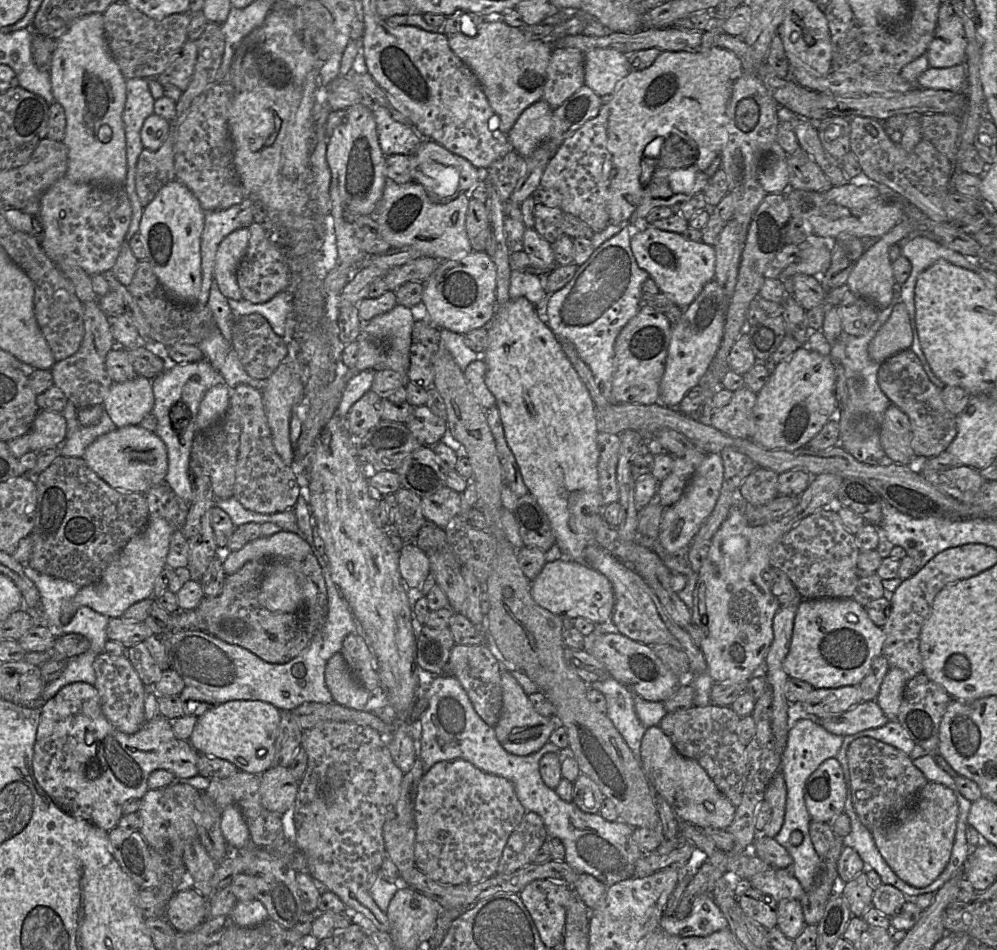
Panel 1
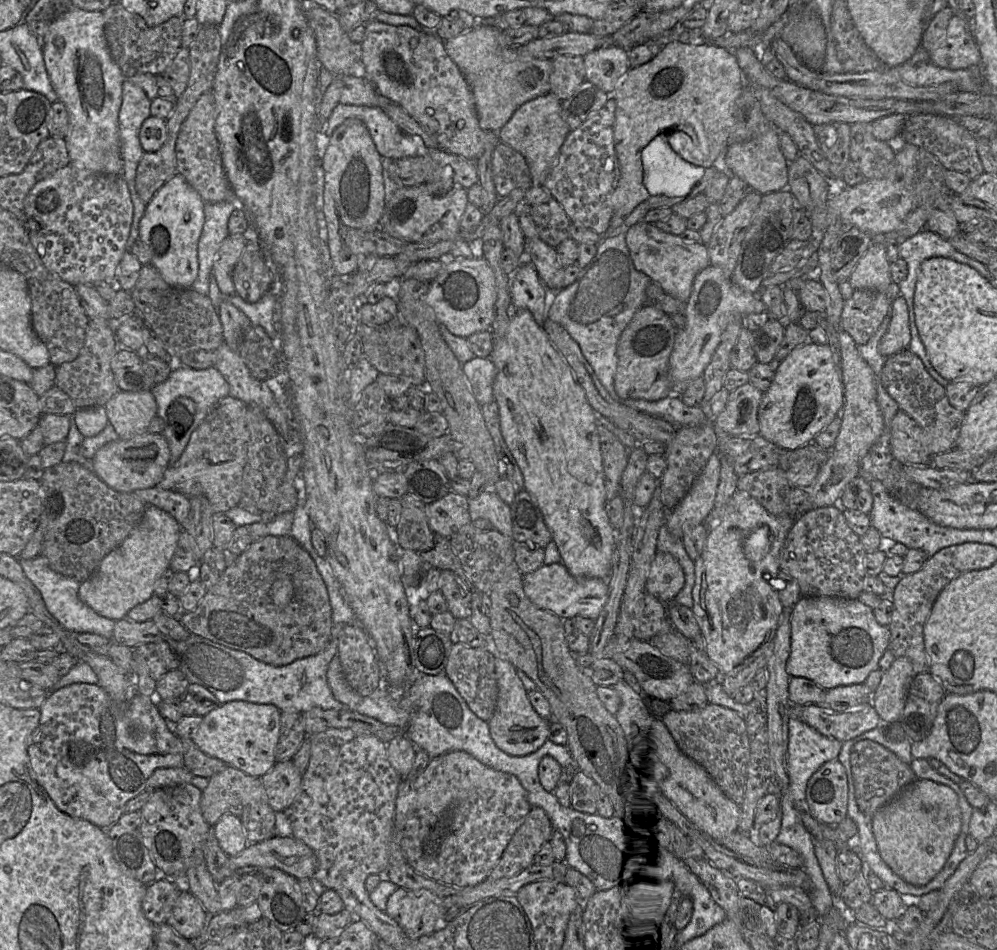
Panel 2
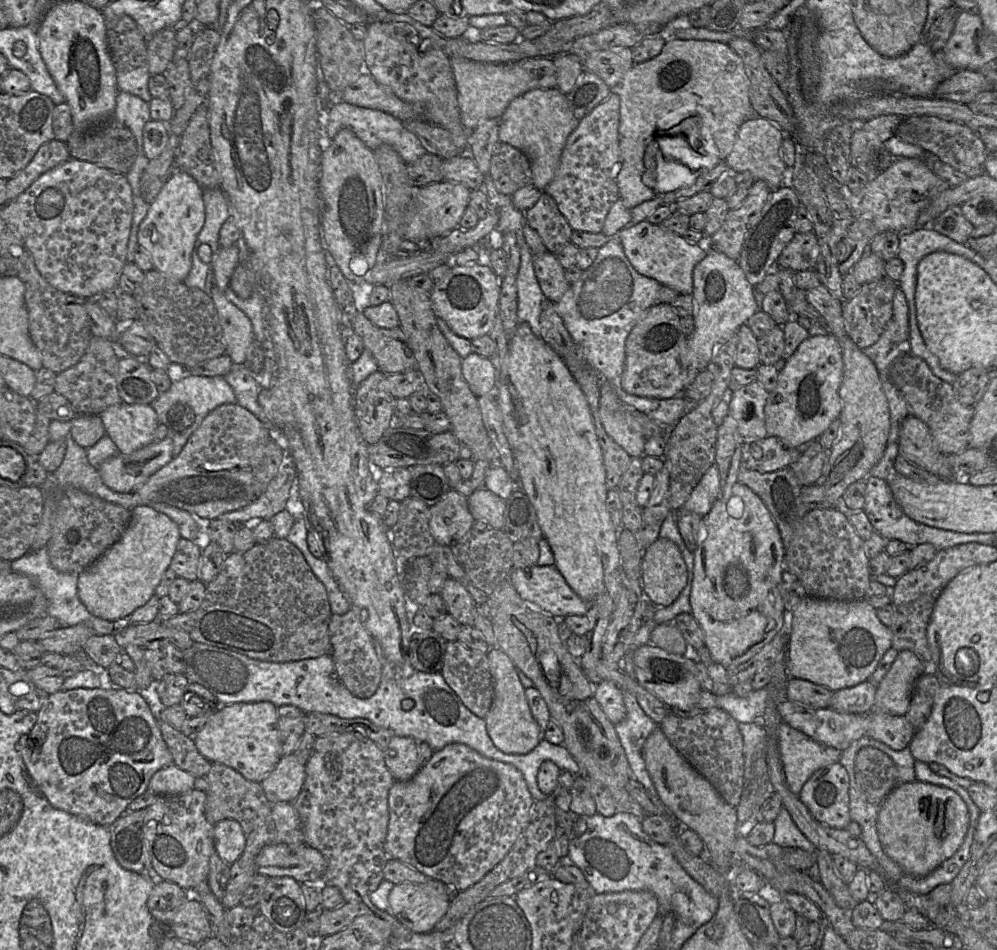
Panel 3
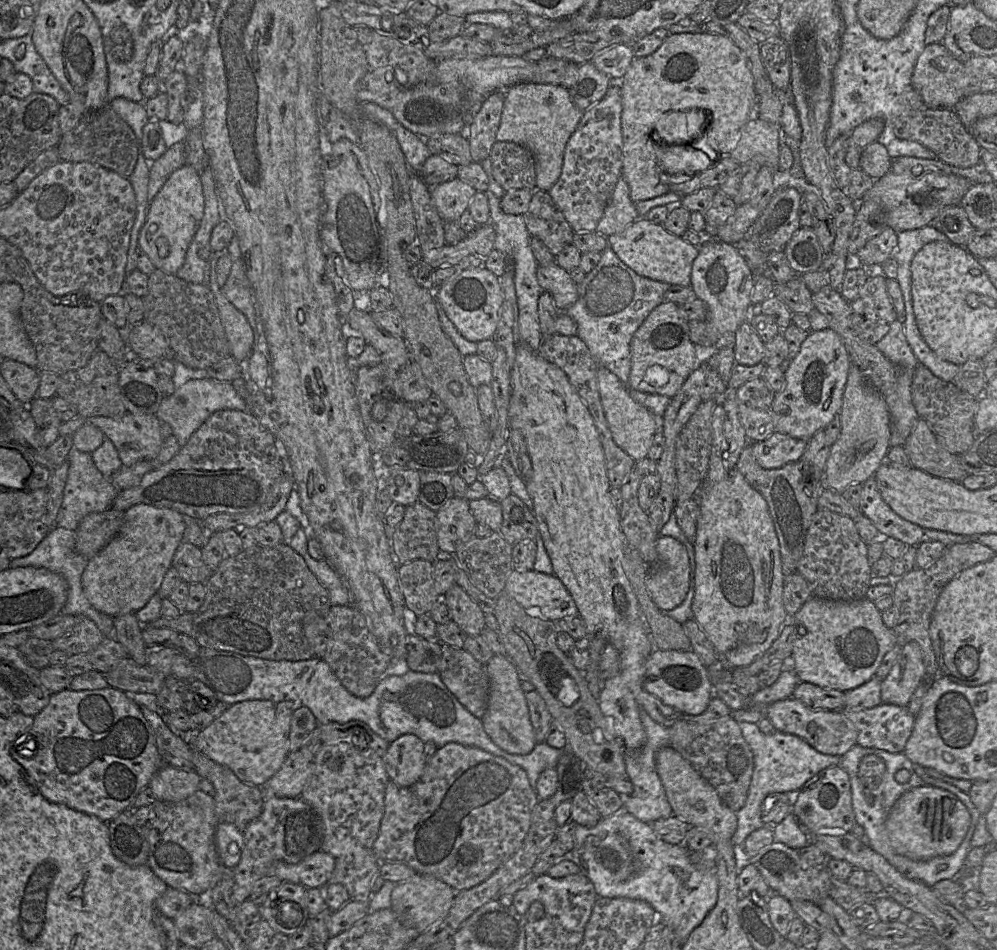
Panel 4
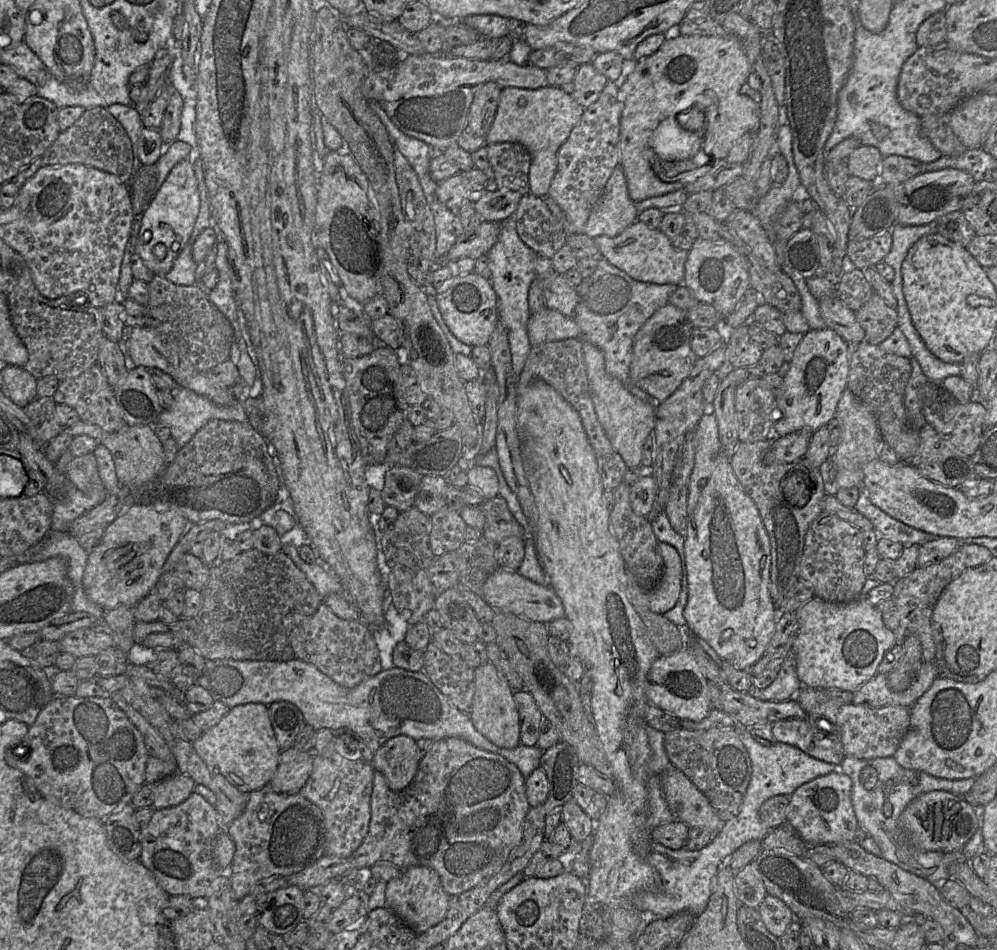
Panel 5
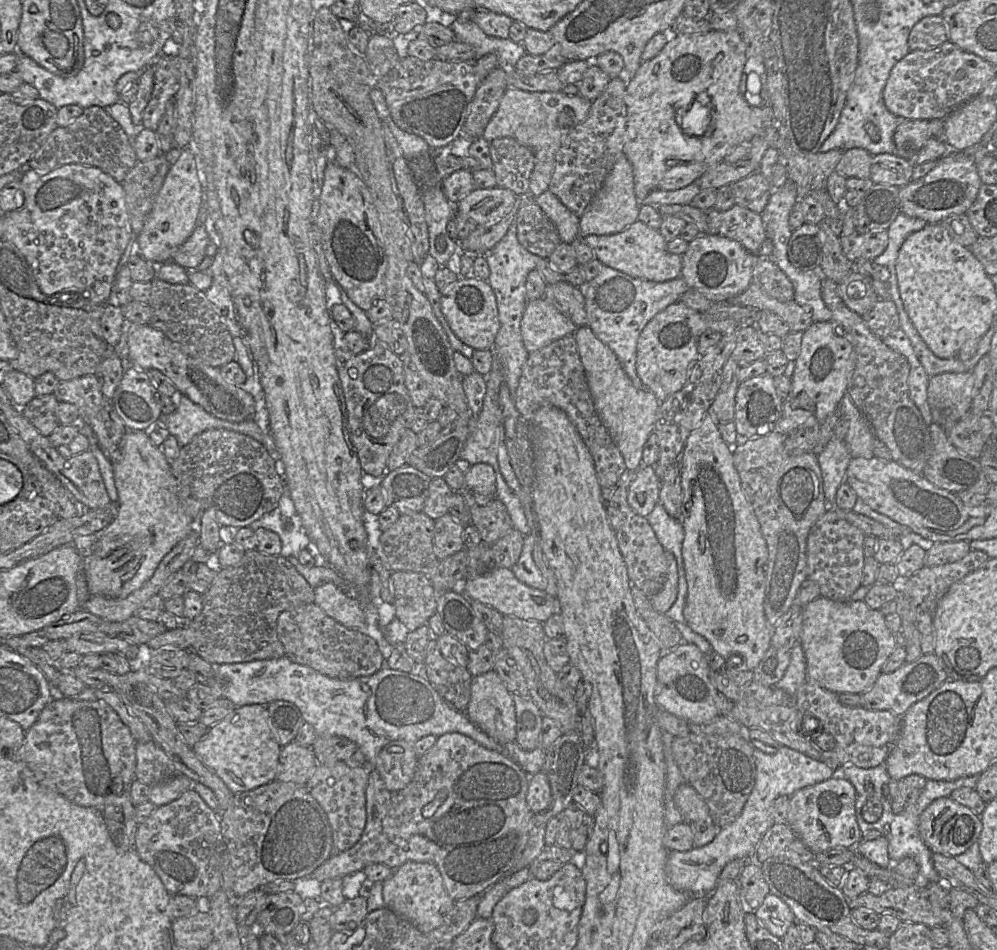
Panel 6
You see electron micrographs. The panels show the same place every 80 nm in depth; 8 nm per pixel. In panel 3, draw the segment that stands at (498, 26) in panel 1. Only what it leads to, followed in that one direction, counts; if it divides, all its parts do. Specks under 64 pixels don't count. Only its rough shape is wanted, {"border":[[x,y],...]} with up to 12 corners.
{"border":[[553,57],[450,58],[461,123],[501,118],[532,89],[557,87]]}

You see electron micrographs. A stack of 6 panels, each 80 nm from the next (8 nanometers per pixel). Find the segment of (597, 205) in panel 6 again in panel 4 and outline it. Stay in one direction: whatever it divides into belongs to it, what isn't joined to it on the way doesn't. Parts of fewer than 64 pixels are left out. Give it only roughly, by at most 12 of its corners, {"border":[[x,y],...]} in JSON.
{"border":[[621,176],[595,232],[619,234],[639,216]]}

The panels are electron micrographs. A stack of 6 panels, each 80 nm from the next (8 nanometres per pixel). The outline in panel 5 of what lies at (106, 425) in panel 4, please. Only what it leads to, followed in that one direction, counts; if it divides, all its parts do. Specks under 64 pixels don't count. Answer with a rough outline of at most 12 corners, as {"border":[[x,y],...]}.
{"border":[[80,420],[62,431],[112,454],[120,487],[135,490],[169,465],[152,425],[109,433]]}

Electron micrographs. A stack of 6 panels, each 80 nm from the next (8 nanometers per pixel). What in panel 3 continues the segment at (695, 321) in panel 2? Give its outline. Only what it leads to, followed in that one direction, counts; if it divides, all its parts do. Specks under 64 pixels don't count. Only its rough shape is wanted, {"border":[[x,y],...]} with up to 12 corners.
{"border":[[713,248],[693,270],[694,331],[680,354],[706,369],[759,308],[738,261]]}

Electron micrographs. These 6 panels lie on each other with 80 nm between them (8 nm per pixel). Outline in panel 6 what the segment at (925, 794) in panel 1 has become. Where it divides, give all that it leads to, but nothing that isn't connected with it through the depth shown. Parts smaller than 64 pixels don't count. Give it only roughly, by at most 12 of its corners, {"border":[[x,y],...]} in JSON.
{"border":[[950,796],[919,817],[932,853],[955,857],[978,841],[980,816]]}

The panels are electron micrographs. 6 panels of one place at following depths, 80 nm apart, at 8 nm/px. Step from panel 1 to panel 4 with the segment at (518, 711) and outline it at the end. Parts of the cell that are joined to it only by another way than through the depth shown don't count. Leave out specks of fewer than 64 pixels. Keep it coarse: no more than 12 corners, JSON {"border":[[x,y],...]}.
{"border":[[493,654],[480,718],[495,745],[530,753],[537,742],[518,669]]}

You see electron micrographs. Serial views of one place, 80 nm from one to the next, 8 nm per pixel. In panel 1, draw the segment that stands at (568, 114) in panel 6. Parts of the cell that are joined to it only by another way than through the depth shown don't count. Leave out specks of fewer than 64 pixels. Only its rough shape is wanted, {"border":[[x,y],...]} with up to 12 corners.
{"border":[[543,99],[519,116],[508,140],[527,158],[549,137],[554,109]]}

